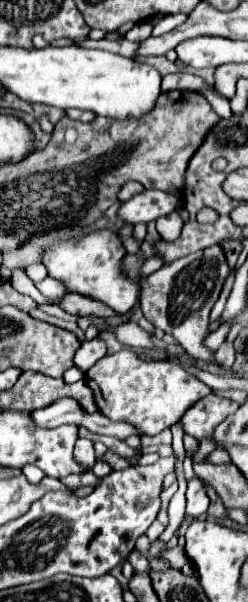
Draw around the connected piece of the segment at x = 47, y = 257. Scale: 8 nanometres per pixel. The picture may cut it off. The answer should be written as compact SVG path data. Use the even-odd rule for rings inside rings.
M97 229L43 249L41 263L47 267L47 275L61 281L69 293L93 297L109 307L115 307L117 311L129 311L141 297L141 283L127 277L123 269L125 253L125 247L113 231Z

